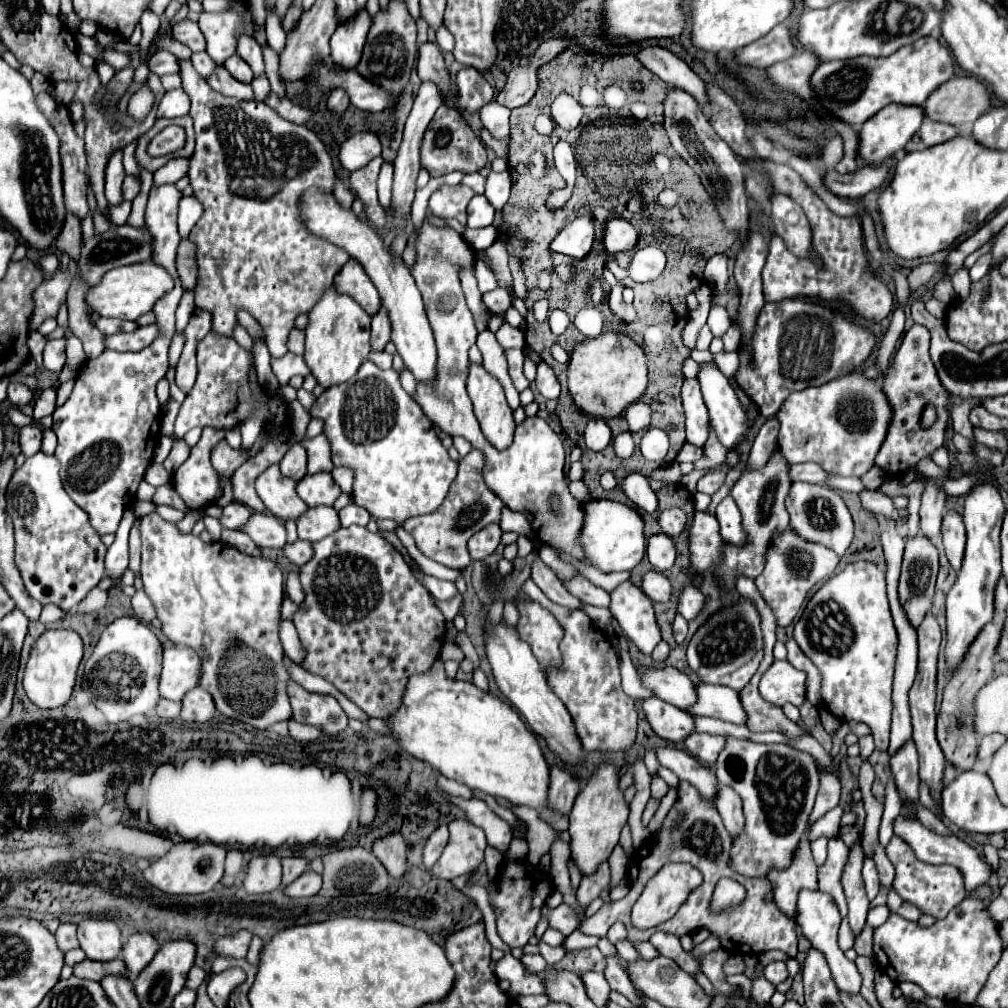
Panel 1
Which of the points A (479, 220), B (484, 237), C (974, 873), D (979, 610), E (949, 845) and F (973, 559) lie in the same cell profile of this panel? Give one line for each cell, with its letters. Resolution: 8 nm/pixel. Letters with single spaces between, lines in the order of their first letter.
A
B
C E
D F

